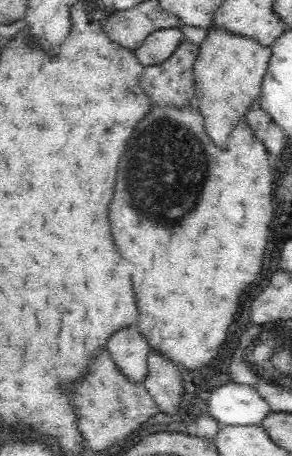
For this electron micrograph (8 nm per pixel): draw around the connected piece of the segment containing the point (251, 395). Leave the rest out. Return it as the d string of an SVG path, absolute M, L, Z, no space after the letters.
M226 383L216 391L212 391L208 399L208 415L223 425L261 425L263 417L270 412L271 409L266 400L250 385Z

